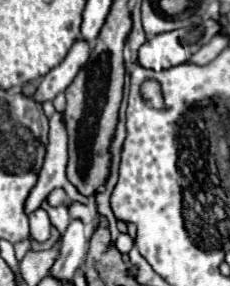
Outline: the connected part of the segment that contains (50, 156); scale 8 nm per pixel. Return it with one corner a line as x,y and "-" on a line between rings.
53,113
49,117
49,145
47,145
47,155
45,155
45,163
43,169
39,173
39,181
35,185
35,189
31,191
27,203
25,203
25,211
31,213
35,211
41,201
55,189
55,187
65,187
67,197
71,201
81,201
87,203
89,199
79,195
77,189
67,181
65,177
65,165
67,165
67,129
63,123
63,115
61,113

